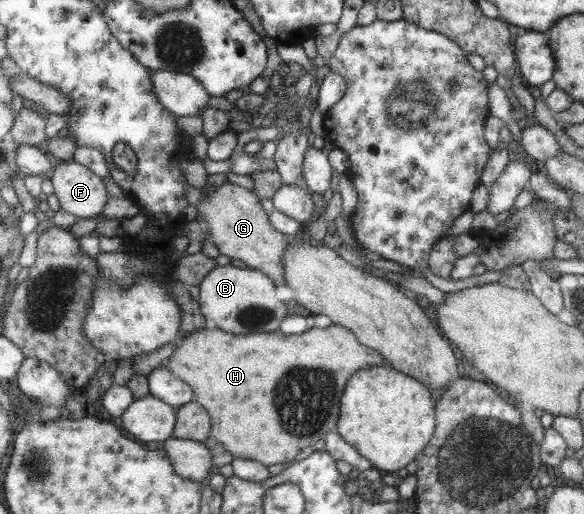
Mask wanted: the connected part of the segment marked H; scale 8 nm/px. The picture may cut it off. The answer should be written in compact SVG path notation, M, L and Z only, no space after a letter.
M333 324L325 329L313 327L301 335L259 332L229 335L220 329L203 327L185 333L164 364L173 377L184 381L192 389L193 400L209 409L213 423L212 438L234 458L258 461L265 467L276 463L290 464L299 449L313 445L327 432L335 432L339 397L347 377L367 365L385 365L377 350L361 345L351 330Z

